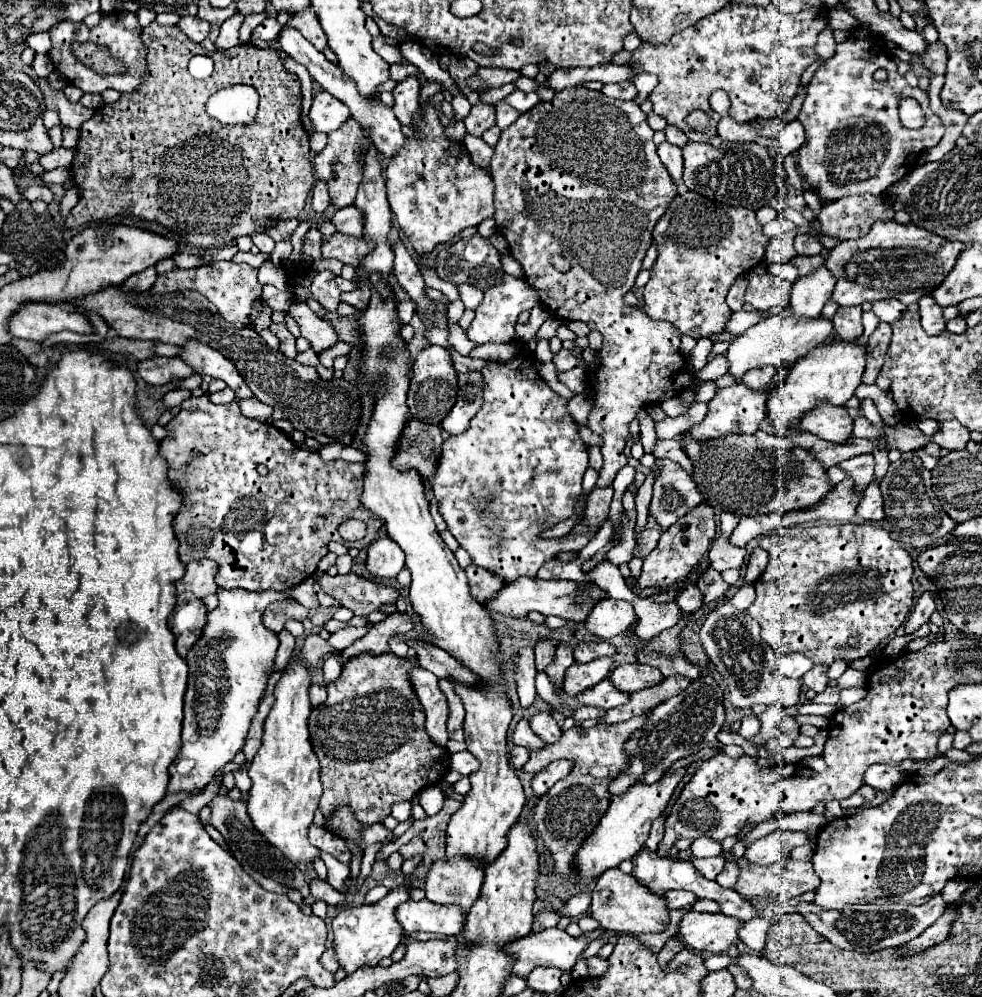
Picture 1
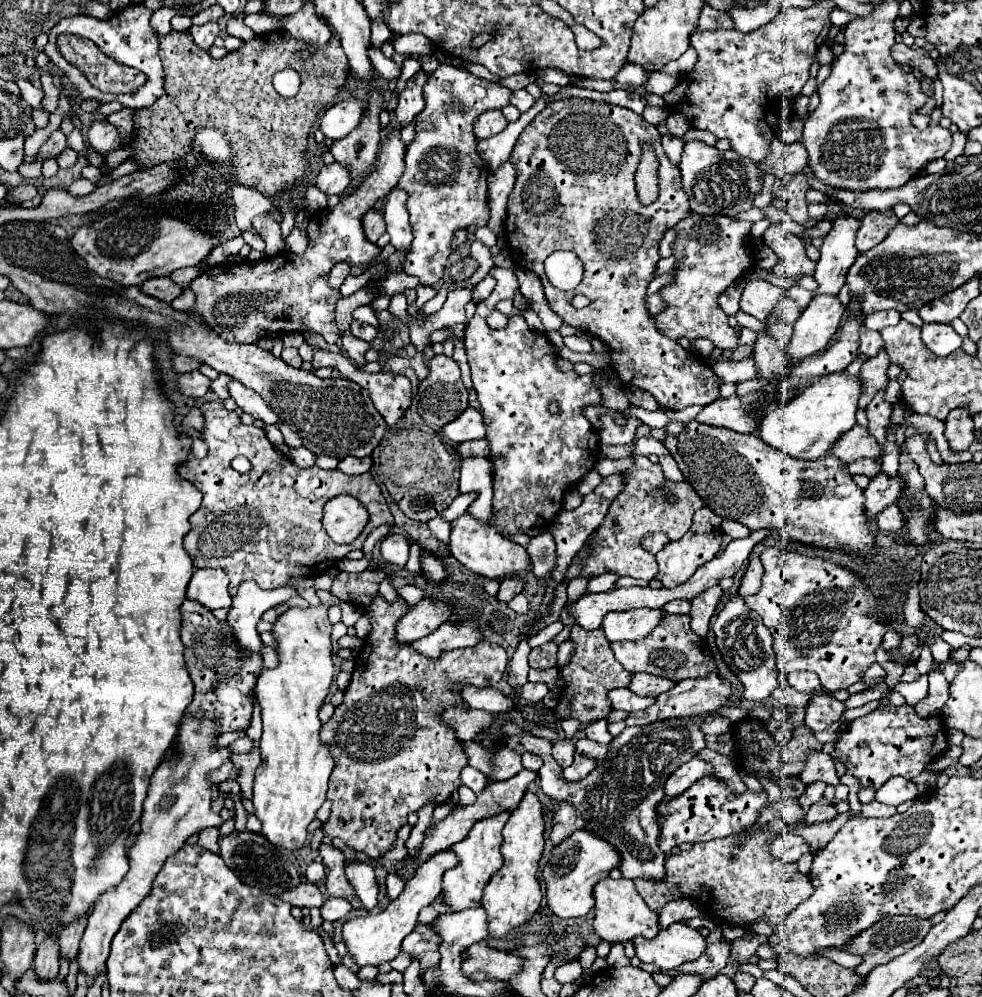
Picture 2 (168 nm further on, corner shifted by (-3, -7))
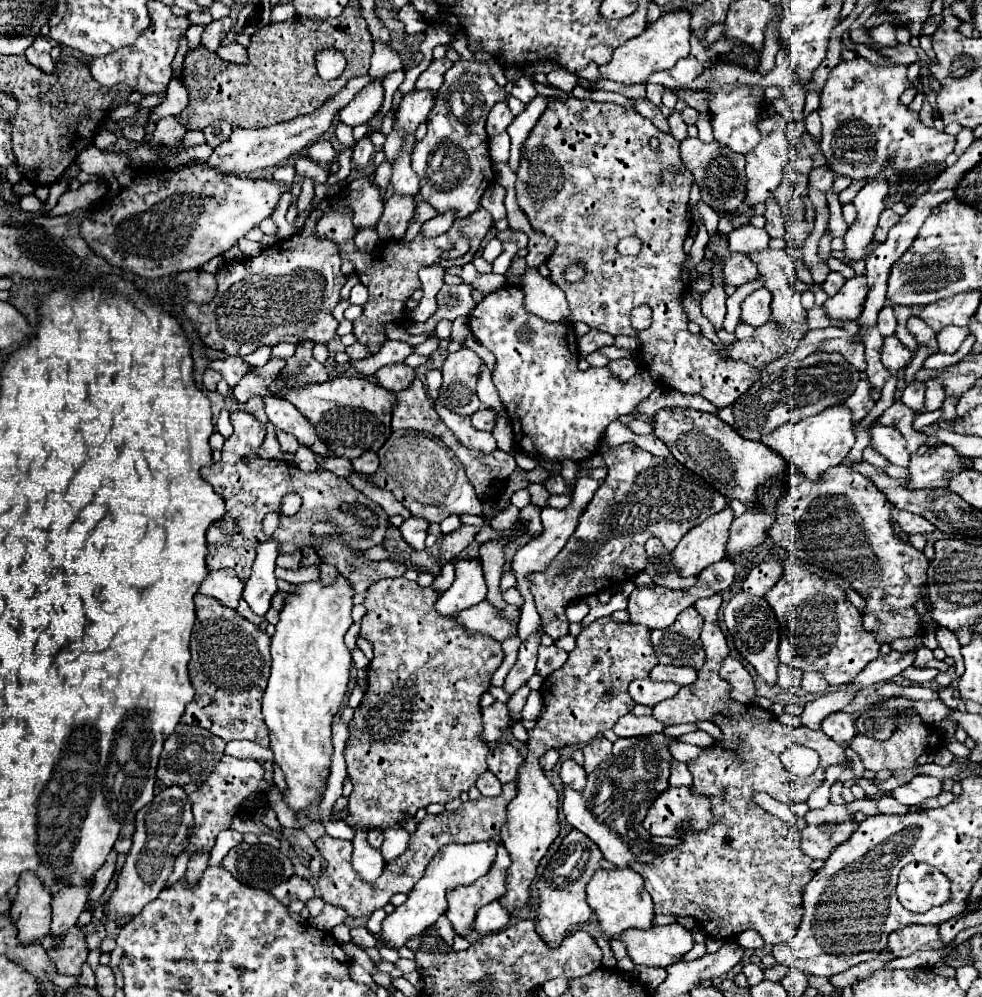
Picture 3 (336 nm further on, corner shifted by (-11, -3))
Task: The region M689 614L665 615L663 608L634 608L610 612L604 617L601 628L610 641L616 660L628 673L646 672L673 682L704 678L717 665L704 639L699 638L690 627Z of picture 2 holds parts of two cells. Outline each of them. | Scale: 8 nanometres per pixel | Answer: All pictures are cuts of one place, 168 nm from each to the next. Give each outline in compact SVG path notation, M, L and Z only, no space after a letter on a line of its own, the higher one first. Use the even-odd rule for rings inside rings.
M634 608L623 611L610 612L604 617L601 628L604 630L605 637L612 642L634 641L647 638L653 630L657 628L660 621L664 618L665 612L663 608Z
M689 614L664 615L662 621L648 634L647 638L634 641L612 642L611 648L616 660L624 665L628 673L646 672L660 678L669 678L673 682L680 680L704 678L717 665L704 639L699 638L690 627Z

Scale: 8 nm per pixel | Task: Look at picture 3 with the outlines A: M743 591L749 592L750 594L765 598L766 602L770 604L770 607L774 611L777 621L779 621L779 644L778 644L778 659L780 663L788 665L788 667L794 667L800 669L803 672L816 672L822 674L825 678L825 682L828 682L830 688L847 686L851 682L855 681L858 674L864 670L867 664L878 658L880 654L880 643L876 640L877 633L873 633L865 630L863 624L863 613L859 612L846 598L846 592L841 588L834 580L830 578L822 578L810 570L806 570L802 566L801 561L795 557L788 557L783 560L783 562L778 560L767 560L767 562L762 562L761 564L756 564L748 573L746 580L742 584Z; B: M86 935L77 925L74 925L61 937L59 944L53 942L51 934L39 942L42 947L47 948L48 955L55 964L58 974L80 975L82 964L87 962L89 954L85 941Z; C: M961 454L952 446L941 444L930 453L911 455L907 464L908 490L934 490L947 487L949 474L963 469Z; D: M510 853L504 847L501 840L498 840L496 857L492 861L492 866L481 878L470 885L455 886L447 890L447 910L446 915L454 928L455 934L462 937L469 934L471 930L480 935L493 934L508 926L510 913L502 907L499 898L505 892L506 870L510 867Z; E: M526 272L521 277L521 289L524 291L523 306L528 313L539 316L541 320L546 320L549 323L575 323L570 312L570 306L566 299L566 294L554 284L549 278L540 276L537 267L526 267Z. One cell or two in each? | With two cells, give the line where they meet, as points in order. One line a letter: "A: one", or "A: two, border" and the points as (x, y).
A: two, border (782, 562), (782, 570), (779, 576), (763, 597)
B: one
C: one
D: two, border (498, 901), (494, 900), (485, 903), (476, 911), (472, 922), (473, 929)
E: one

